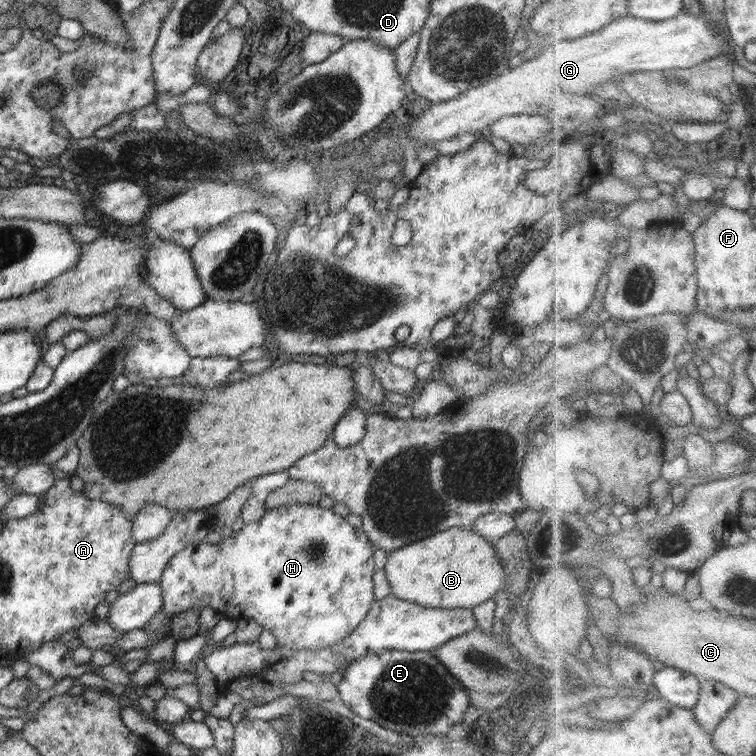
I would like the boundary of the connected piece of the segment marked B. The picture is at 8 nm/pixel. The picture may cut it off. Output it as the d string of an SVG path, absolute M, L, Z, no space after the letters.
M452 528L388 553L383 571L388 583L391 584L391 594L400 600L434 609L473 610L493 599L496 592L506 586L506 579L504 579L506 571L494 550L494 543L488 542L474 530Z

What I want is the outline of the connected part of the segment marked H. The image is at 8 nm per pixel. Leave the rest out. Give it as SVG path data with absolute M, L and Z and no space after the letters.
M296 504L287 505L278 509L268 510L264 513L261 520L251 522L244 526L239 532L234 532L229 538L222 538L220 544L212 545L205 540L200 545L186 546L180 550L164 568L162 576L158 583L163 591L163 611L164 614L172 617L174 615L186 612L186 610L200 610L204 607L210 607L220 616L228 617L234 620L252 619L258 622L264 629L270 630L276 637L277 644L286 646L289 649L314 649L322 650L334 644L340 644L352 630L364 621L366 614L370 611L375 602L374 594L374 561L372 553L375 547L368 541L366 534L362 529L354 528L348 524L347 518L335 514L331 509L321 508L319 505Z

